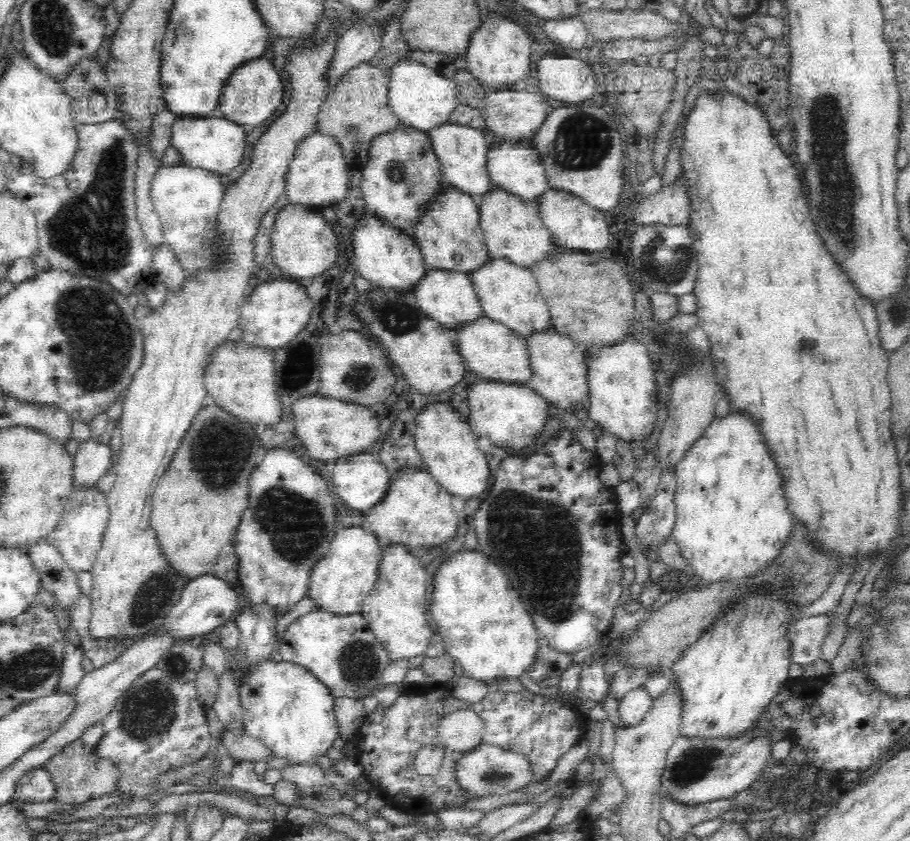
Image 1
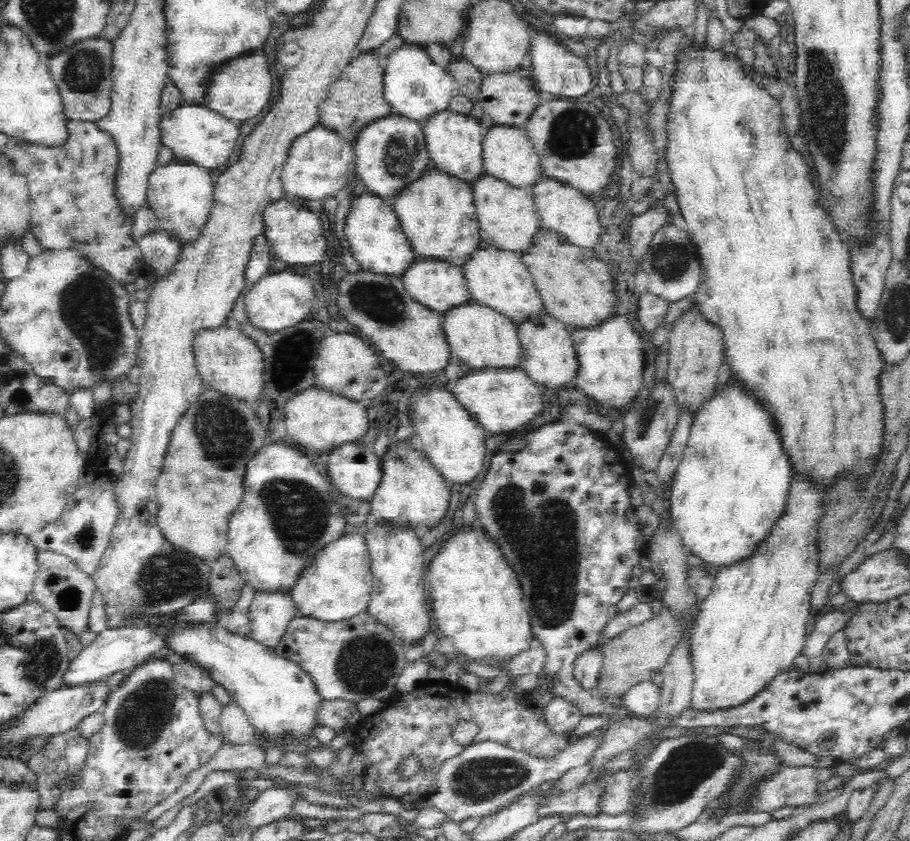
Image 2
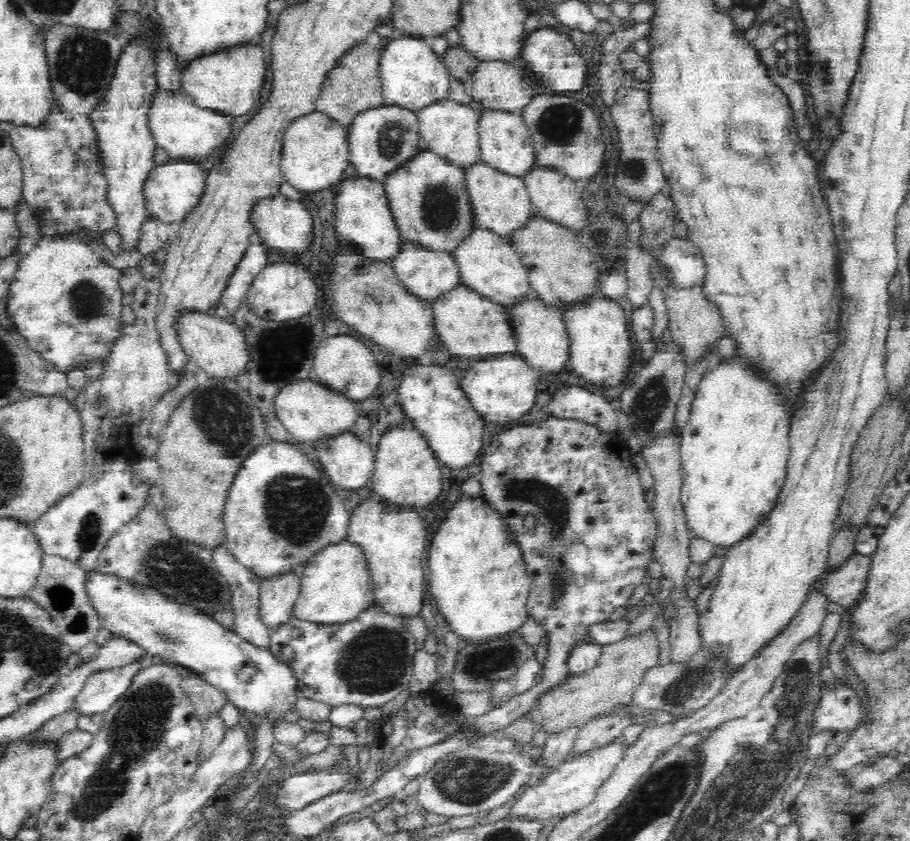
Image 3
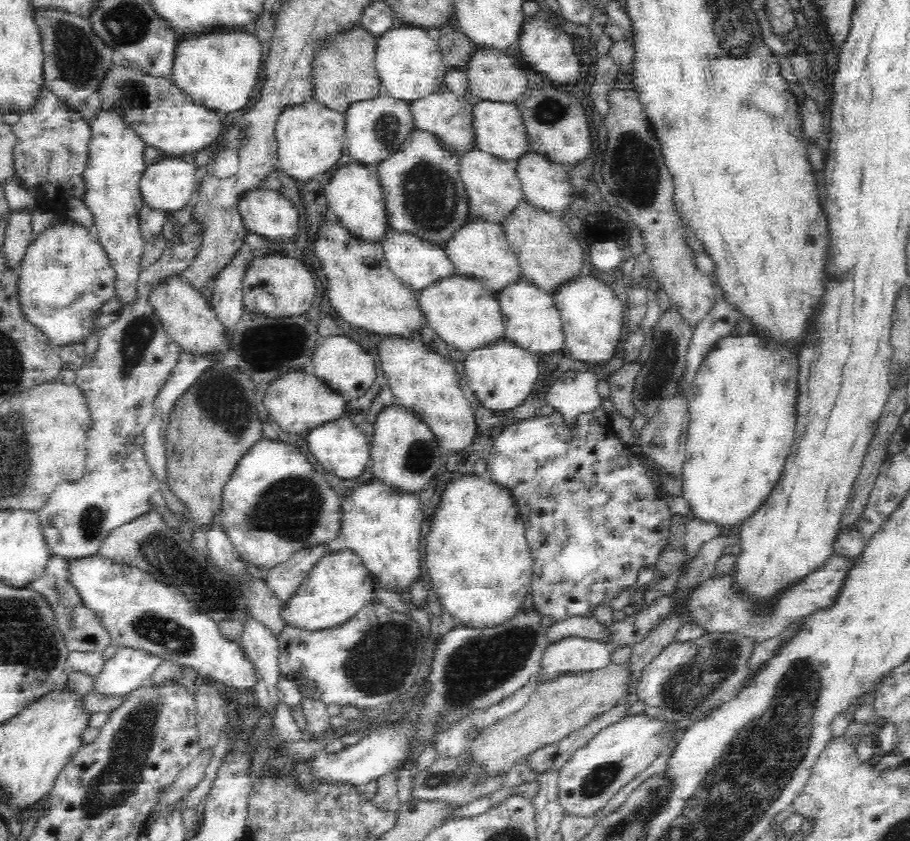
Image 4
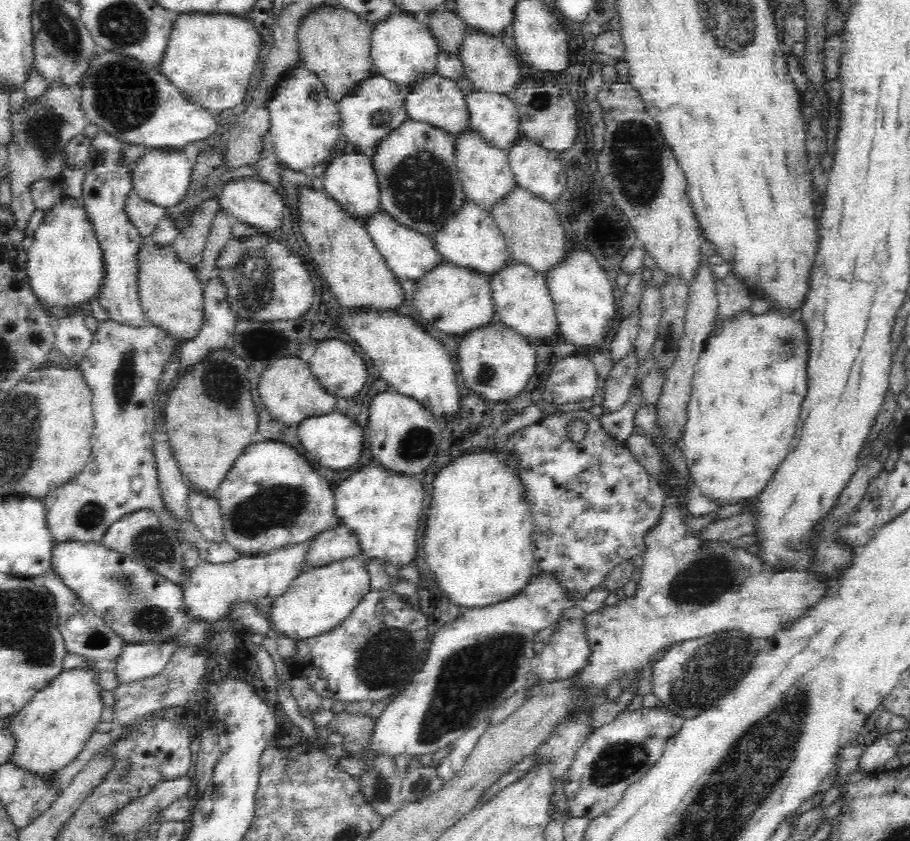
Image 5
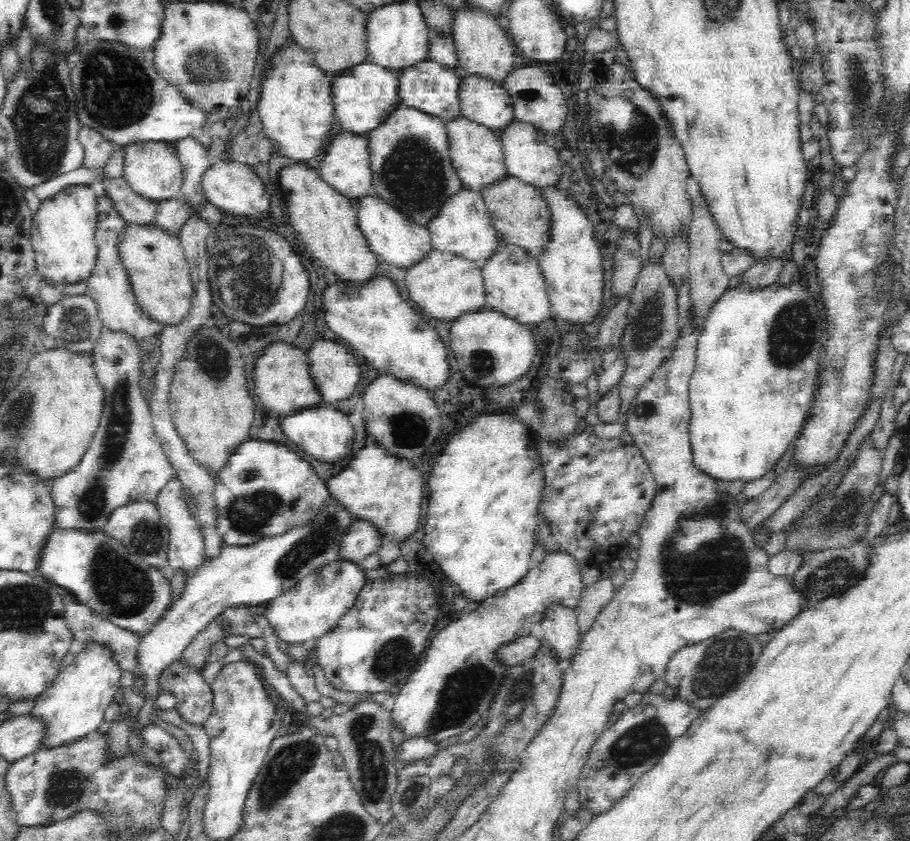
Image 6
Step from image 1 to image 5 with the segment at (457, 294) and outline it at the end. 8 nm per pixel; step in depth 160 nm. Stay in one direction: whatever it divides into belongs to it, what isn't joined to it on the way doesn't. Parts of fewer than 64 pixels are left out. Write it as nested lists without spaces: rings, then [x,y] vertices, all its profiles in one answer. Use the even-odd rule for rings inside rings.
[[[378,210],[369,221],[365,223],[368,233],[373,238],[378,252],[385,258],[389,269],[399,281],[420,281],[423,276],[432,272],[437,266],[444,263],[444,258],[438,252],[434,240],[416,230],[410,230],[398,224],[392,217]]]

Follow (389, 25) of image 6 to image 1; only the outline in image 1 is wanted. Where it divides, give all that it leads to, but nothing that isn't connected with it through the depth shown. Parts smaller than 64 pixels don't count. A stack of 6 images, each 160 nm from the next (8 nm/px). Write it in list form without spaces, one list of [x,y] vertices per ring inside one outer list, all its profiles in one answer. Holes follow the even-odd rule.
[[[410,57],[399,59],[390,70],[389,84],[386,92],[388,95],[388,106],[398,117],[400,128],[412,128],[429,134],[432,130],[436,130],[438,126],[449,122],[454,108],[458,105],[457,88],[452,79],[444,78],[439,71],[430,69],[412,60]]]

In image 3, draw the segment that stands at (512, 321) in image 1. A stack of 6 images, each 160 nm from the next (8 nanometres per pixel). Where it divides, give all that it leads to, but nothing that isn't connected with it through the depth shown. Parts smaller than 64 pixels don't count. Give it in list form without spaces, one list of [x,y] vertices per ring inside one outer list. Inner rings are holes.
[[[475,227],[452,256],[460,271],[460,285],[473,290],[478,297],[509,309],[528,301],[529,295],[532,295],[527,270],[518,253],[514,251],[507,239],[499,237],[489,230]]]

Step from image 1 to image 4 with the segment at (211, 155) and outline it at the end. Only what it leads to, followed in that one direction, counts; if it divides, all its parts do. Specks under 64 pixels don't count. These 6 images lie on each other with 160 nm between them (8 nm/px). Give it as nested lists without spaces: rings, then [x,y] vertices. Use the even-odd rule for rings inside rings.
[[[114,66],[99,90],[99,109],[117,107],[126,114],[126,122],[137,131],[147,146],[154,147],[162,156],[172,158],[190,158],[208,146],[213,146],[216,138],[222,134],[222,115],[217,111],[194,104],[193,98],[178,88],[171,80],[146,75],[136,66]]]

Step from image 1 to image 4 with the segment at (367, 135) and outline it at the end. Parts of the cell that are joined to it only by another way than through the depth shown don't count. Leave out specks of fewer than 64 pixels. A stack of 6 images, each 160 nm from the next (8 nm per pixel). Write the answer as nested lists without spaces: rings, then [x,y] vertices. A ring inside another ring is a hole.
[[[361,27],[330,39],[329,44],[322,48],[314,58],[313,100],[334,112],[345,114],[348,107],[354,102],[365,102],[382,97],[380,80],[375,70],[378,40],[378,37],[370,35]]]

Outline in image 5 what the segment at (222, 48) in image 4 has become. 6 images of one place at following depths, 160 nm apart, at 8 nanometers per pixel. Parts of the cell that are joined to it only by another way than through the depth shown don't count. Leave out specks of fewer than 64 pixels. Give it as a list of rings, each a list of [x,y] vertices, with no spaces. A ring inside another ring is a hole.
[[[186,14],[180,15],[168,42],[159,70],[174,86],[177,86],[191,103],[206,108],[215,117],[223,110],[238,110],[247,103],[256,81],[256,63],[262,45],[261,36],[252,22],[230,15]]]

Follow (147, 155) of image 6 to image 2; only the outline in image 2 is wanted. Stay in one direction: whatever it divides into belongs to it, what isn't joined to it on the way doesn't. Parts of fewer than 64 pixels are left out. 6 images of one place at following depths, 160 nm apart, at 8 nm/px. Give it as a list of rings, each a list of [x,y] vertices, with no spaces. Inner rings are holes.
[[[170,163],[156,167],[147,182],[146,202],[158,217],[163,230],[180,244],[194,242],[206,226],[214,204],[215,179],[207,168],[192,164]]]

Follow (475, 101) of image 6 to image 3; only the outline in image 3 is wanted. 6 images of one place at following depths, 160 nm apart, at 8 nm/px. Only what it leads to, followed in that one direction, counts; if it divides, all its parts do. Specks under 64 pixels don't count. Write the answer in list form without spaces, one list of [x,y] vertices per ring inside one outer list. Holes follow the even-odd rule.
[[[483,109],[478,122],[478,134],[481,162],[486,163],[490,168],[516,178],[523,178],[534,168],[536,154],[521,113],[512,114]]]

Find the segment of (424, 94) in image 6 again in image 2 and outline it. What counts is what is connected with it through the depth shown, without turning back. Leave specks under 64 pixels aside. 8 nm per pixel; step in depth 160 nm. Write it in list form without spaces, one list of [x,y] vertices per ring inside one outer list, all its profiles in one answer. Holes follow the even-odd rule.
[[[444,110],[444,112],[428,118],[422,124],[422,130],[434,169],[471,185],[485,174],[482,158],[485,135],[482,134],[480,122],[472,115],[462,116]]]

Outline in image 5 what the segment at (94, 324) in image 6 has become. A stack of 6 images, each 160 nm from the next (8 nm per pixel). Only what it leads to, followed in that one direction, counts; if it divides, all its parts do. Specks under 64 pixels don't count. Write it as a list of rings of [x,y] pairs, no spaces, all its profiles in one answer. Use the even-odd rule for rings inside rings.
[[[81,315],[54,320],[55,348],[70,362],[77,364],[84,358],[92,340],[92,333]]]

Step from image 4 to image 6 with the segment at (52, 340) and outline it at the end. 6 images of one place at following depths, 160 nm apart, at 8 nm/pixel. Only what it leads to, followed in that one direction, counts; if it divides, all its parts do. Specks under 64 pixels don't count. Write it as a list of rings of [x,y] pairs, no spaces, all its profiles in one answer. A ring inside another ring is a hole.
[[[68,186],[62,192],[58,192],[54,198],[42,202],[33,216],[30,244],[34,251],[34,268],[42,278],[42,285],[53,286],[60,289],[70,284],[87,282],[96,266],[98,256],[98,245],[95,241],[96,232],[96,195],[90,186]]]

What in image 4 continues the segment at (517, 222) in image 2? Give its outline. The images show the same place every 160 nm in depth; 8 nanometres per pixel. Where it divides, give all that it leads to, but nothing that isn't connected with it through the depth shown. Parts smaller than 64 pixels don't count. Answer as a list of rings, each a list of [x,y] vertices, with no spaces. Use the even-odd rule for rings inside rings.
[[[475,148],[469,154],[460,156],[459,171],[468,195],[470,219],[481,218],[500,225],[524,198],[515,164],[500,161]]]

